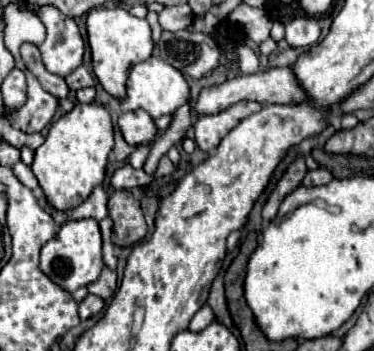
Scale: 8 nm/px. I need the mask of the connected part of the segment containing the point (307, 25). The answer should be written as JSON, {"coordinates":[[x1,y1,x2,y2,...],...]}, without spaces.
{"coordinates":[[295,18,285,26,285,40,293,48,315,44,319,36,321,36,321,28,315,18]]}

